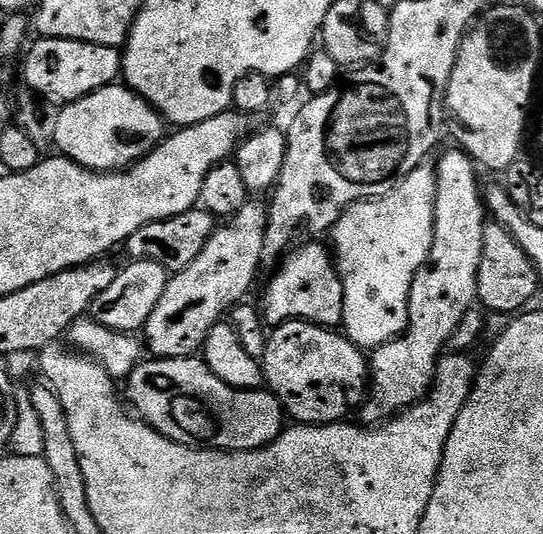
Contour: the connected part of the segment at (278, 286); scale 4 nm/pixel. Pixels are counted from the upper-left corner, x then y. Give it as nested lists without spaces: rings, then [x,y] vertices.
[[[320,241],[308,242],[312,243],[289,250],[275,272],[277,275],[269,281],[262,306],[265,324],[279,325],[302,319],[305,323],[319,323],[321,327],[332,329],[343,320],[344,286],[336,270],[333,252],[327,246],[324,248]]]

